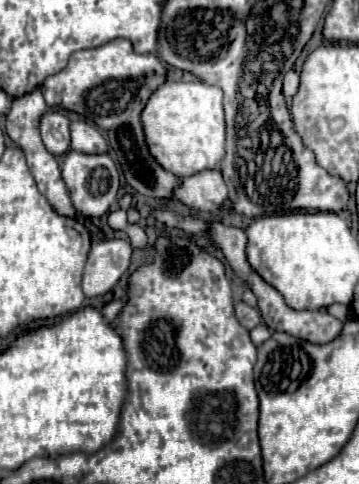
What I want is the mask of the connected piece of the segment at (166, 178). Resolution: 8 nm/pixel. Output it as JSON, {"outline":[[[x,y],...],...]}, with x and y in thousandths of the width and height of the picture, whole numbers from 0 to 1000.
{"outline":[[[323,79],[290,95],[217,103],[195,116],[178,145],[134,157],[111,186],[134,219],[178,219],[279,260],[301,277],[301,298],[323,314],[351,380],[412,409],[485,413],[485,393],[507,380],[496,364],[457,351],[418,318],[390,236],[423,198],[468,161],[462,132],[435,112],[379,112],[362,83]]]}

